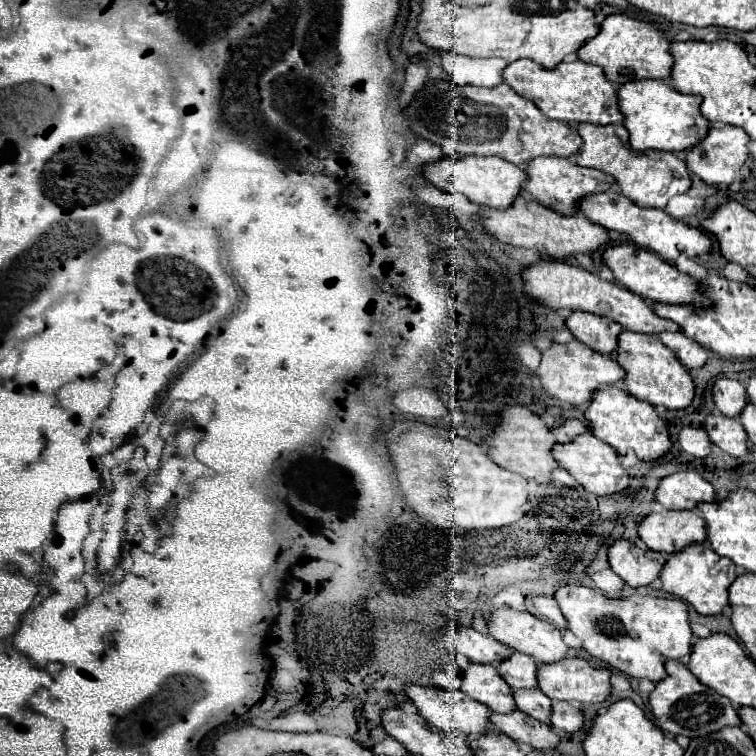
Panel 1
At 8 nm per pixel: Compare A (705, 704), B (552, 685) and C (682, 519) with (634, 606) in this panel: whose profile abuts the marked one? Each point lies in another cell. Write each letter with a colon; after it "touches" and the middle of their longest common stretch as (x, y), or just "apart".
A: touches (666, 668)
B: touches (599, 660)
C: apart

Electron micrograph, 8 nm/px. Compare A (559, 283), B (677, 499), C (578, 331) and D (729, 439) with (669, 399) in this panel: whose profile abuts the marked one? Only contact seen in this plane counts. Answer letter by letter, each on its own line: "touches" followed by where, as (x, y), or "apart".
A: touches (639, 332)
B: apart
C: touches (617, 343)
D: apart

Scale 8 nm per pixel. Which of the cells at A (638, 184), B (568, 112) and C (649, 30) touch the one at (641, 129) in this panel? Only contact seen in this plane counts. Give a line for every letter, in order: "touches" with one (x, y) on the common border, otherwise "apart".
A: touches (629, 140)
B: touches (619, 105)
C: touches (643, 79)

